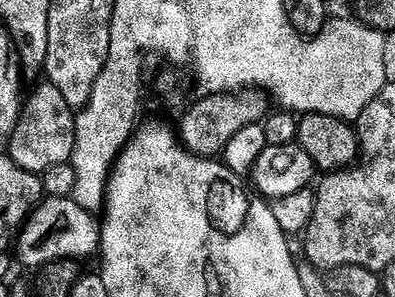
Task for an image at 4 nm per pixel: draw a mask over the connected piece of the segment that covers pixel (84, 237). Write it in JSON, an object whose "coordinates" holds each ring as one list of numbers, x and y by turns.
{"coordinates":[[58,197,59,199,44,198,43,202,36,207,34,214,27,221,17,240,17,255,27,263,39,263,46,265,59,260,70,260,72,256,76,260,87,259,90,255,98,256,101,251,101,223,92,212,80,207,71,197]]}

